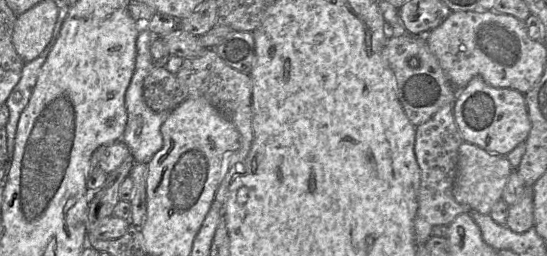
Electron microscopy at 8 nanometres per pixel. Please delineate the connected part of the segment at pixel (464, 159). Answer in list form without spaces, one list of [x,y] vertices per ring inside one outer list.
[[[463,141],[458,150],[453,197],[458,203],[468,205],[472,211],[489,214],[494,204],[502,198],[512,170],[513,167],[506,156],[491,154],[474,144]]]

